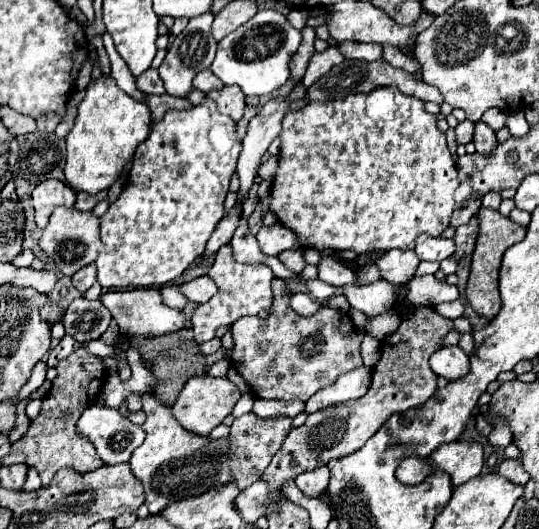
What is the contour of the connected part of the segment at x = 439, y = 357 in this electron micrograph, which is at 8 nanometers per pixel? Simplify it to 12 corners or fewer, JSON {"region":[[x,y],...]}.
{"region":[[459,347],[431,355],[431,369],[447,381],[469,373],[469,357]]}

